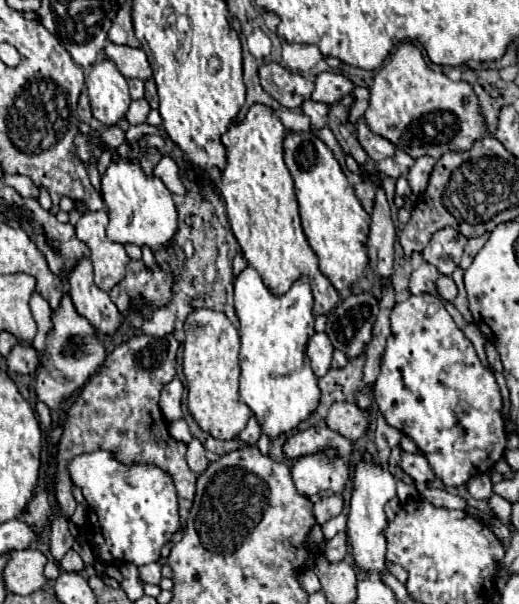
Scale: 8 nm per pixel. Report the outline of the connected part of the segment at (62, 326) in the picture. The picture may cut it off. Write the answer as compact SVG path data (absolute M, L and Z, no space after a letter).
M69 294L61 296L57 310L51 310L51 322L53 328L47 332L45 350L41 352L39 358L39 368L35 376L35 394L39 402L47 404L47 408L55 412L67 398L71 398L79 388L83 388L91 376L99 374L105 368L107 350L95 326L91 326L89 320L77 314Z

